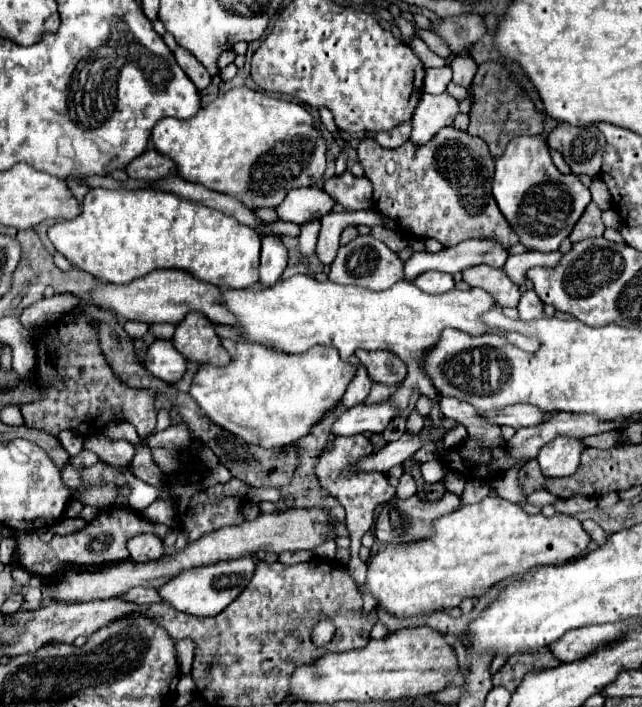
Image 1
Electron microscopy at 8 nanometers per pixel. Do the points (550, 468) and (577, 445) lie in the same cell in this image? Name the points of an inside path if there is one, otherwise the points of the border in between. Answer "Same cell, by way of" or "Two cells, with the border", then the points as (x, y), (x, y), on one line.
Same cell, by way of (570, 464)

